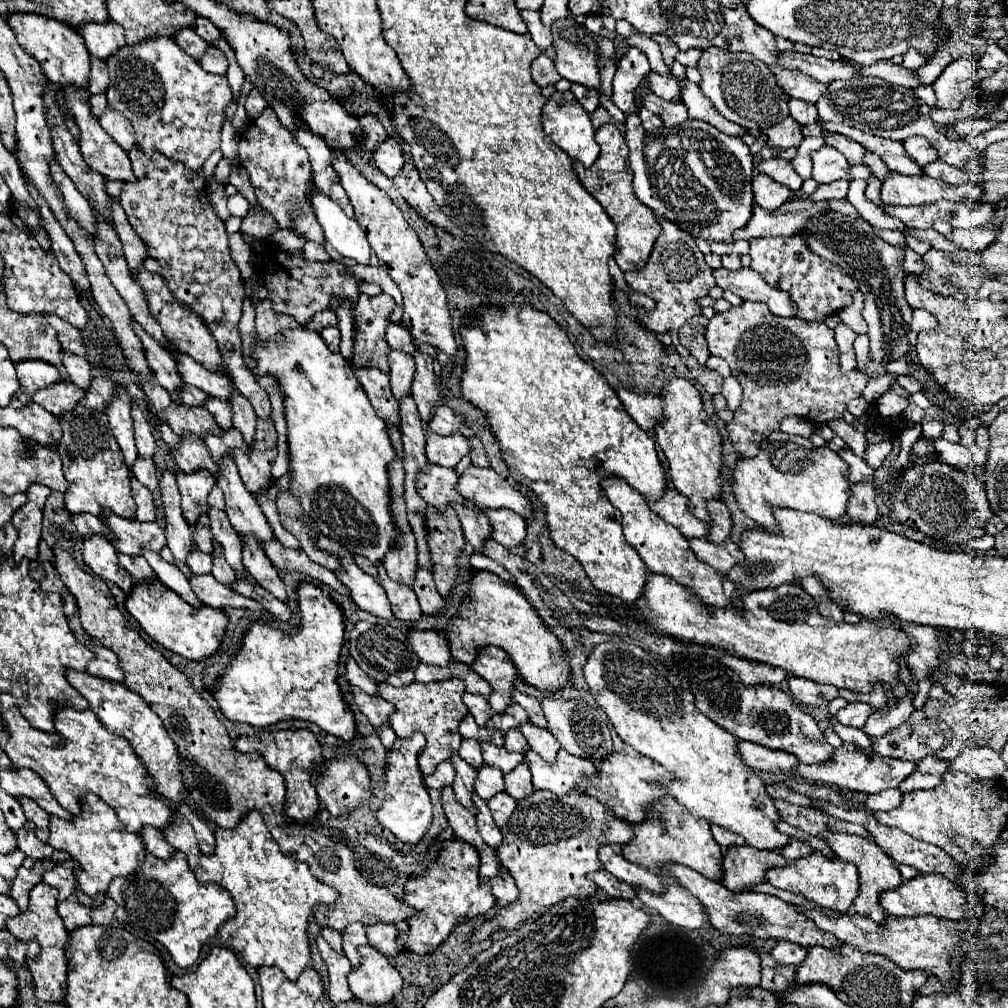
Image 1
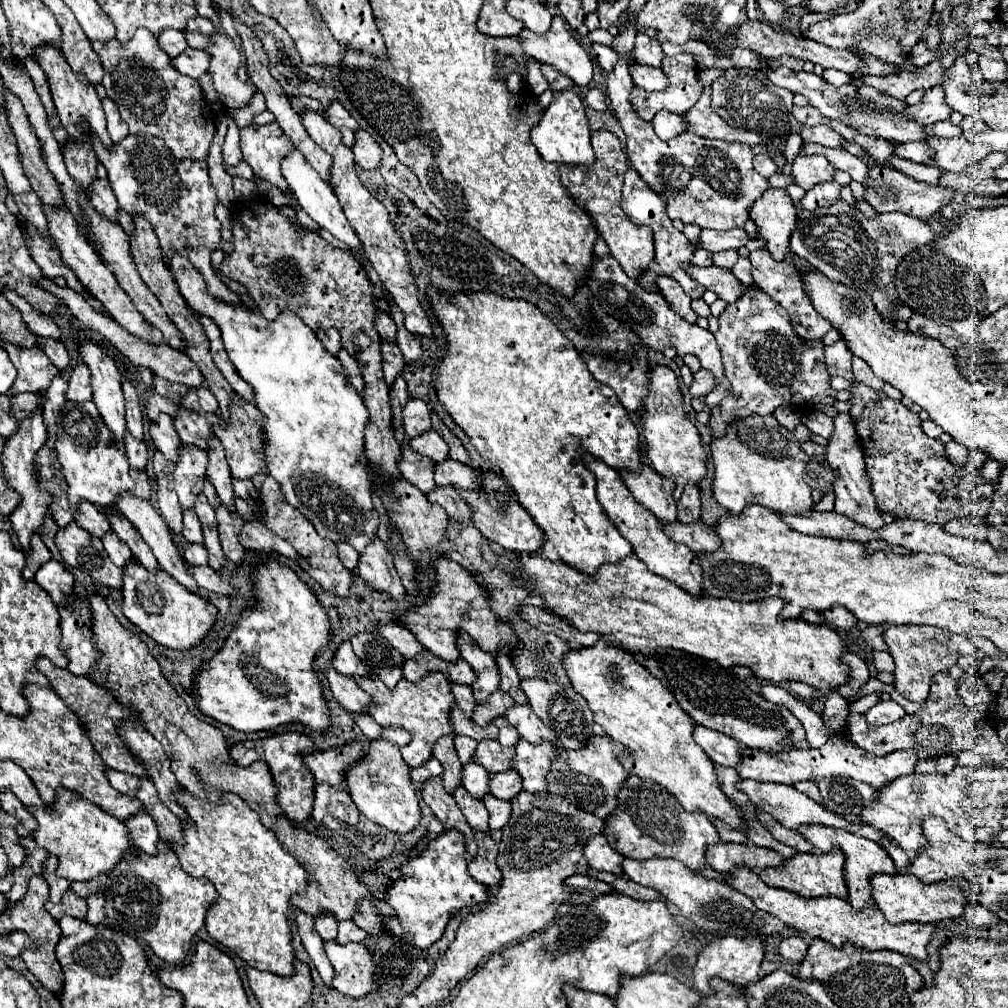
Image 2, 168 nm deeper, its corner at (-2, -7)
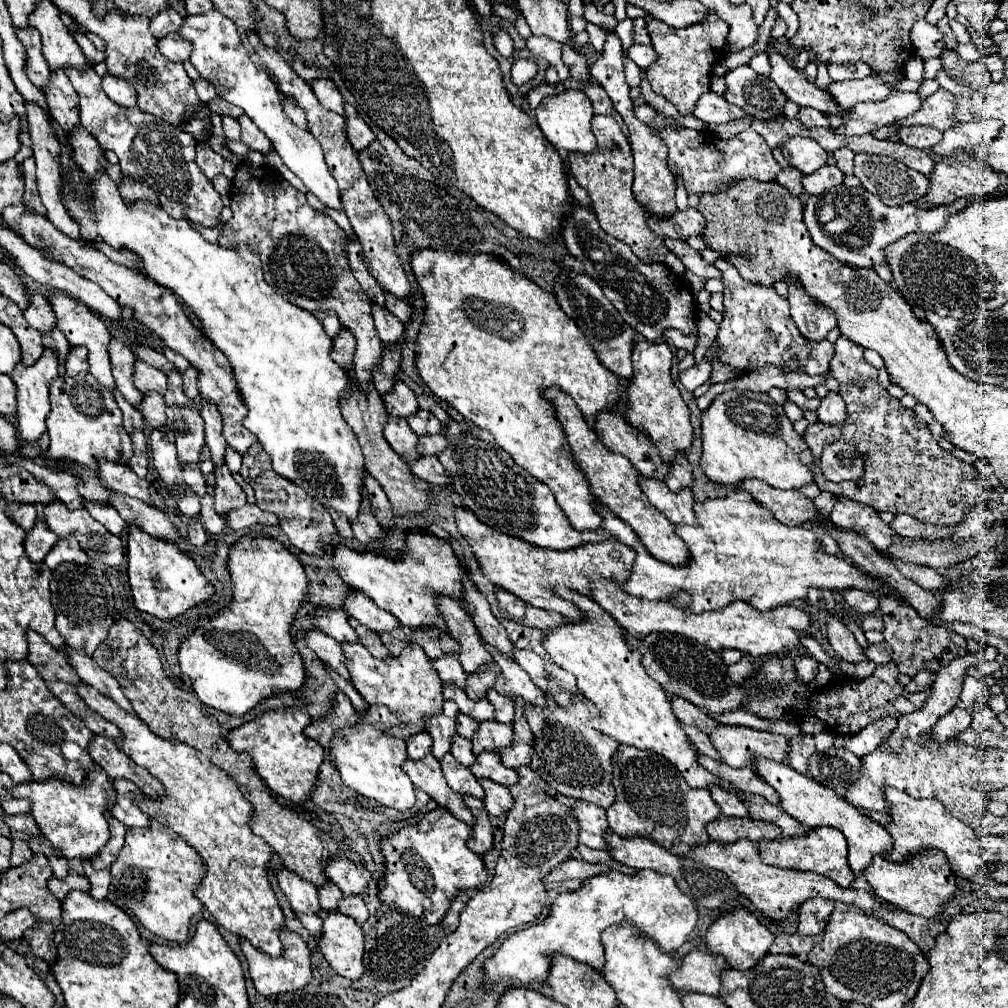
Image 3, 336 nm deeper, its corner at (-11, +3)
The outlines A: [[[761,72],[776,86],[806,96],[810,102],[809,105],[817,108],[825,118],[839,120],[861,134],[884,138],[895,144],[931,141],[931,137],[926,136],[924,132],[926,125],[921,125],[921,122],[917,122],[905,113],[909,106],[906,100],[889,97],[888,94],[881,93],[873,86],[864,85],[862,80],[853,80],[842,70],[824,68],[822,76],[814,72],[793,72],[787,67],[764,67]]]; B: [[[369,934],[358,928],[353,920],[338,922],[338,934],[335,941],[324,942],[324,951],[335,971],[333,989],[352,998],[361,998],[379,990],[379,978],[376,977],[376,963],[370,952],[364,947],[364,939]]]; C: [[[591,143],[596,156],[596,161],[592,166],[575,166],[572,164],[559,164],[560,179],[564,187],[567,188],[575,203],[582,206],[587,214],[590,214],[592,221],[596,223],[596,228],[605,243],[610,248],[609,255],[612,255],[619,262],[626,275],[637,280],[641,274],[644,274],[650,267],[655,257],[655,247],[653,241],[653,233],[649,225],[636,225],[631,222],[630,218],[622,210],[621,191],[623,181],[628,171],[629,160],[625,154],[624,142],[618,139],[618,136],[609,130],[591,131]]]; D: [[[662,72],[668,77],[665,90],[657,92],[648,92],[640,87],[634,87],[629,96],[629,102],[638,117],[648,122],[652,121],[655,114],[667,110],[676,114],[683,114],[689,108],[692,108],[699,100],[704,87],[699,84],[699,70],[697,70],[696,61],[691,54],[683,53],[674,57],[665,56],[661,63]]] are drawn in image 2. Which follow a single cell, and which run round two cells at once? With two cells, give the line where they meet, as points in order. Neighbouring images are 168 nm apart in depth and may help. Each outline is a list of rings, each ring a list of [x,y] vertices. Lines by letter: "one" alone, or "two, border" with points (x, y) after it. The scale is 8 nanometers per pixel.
A: two, border (822, 75), (829, 83), (836, 86), (853, 80)
B: two, border (335, 941), (341, 944), (348, 942), (362, 943)
C: one
D: one

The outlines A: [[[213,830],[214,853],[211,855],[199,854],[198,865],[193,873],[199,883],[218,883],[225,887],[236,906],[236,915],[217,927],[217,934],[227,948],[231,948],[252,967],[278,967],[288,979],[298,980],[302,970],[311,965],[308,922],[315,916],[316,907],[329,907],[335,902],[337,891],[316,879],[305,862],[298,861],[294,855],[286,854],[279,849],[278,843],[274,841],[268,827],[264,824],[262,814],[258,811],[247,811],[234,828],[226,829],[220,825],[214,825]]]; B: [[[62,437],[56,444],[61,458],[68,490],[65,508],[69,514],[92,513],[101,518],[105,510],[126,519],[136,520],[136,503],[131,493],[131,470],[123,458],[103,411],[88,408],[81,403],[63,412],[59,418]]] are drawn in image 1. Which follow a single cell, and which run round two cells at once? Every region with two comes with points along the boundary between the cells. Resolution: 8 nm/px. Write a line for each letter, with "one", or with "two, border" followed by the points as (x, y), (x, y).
A: one
B: one

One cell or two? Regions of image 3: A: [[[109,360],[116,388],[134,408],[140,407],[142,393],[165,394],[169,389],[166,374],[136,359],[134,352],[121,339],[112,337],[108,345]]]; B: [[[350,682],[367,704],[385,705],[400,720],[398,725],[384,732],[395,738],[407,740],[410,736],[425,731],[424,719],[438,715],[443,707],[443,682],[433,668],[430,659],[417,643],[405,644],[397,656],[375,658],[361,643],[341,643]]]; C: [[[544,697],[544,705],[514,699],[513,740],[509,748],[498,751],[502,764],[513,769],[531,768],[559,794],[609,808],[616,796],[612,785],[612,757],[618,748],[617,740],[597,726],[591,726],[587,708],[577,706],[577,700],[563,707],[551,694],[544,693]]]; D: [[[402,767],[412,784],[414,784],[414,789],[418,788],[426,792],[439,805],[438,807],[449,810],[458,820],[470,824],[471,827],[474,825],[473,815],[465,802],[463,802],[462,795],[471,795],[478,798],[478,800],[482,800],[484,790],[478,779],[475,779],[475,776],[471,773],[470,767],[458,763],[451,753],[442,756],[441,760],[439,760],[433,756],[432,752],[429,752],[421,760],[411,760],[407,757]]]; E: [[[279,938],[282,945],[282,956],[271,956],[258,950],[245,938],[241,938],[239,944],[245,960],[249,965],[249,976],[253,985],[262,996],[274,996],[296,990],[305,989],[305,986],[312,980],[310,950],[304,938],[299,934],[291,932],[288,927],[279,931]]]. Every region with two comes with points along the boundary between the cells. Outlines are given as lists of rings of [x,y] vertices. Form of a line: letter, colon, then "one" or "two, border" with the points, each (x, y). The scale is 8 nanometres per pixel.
A: two, border (136, 359), (133, 362), (131, 373), (133, 382), (141, 393)
B: one
C: two, border (525, 703), (522, 708), (522, 715), (532, 733), (532, 749), (528, 766)
D: two, border (439, 760), (445, 782), (461, 795)
E: one

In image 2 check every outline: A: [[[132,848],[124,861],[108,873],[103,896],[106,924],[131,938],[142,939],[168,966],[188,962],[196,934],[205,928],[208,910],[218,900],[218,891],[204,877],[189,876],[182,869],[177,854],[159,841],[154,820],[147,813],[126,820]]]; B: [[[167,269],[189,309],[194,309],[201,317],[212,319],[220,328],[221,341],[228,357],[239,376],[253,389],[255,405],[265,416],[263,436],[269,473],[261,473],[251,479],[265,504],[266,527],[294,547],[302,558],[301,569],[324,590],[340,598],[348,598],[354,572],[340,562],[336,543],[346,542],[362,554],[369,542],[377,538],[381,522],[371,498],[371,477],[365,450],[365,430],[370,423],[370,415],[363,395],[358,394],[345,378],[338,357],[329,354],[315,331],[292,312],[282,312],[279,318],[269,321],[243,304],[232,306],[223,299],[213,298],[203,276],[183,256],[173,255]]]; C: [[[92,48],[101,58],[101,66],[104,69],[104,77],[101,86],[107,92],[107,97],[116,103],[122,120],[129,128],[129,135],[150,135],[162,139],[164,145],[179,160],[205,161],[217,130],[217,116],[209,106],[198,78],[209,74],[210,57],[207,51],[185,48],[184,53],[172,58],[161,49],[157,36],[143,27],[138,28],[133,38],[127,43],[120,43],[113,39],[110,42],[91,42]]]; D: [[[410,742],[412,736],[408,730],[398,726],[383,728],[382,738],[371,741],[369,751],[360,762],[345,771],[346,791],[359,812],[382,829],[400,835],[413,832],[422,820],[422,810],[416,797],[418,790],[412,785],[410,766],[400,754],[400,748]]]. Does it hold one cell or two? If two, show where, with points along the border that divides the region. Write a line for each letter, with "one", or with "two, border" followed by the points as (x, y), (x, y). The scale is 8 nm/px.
A: two, border (158, 840), (155, 854), (149, 854), (133, 845)
B: two, border (269, 473), (279, 485), (283, 498), (290, 505), (293, 505), (322, 537), (335, 543)
C: two, border (172, 58), (171, 64), (174, 68), (197, 79)
D: one

